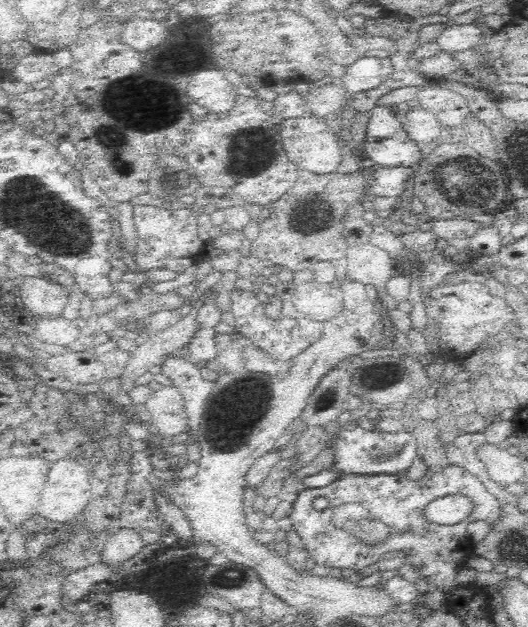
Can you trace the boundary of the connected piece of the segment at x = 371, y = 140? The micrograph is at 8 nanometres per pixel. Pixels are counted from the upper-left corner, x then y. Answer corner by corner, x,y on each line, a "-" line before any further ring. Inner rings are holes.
373,107
367,127
367,141
361,155
363,160
379,163
381,167
411,167
421,161
421,151
403,130
401,119
393,115
395,109
390,107

